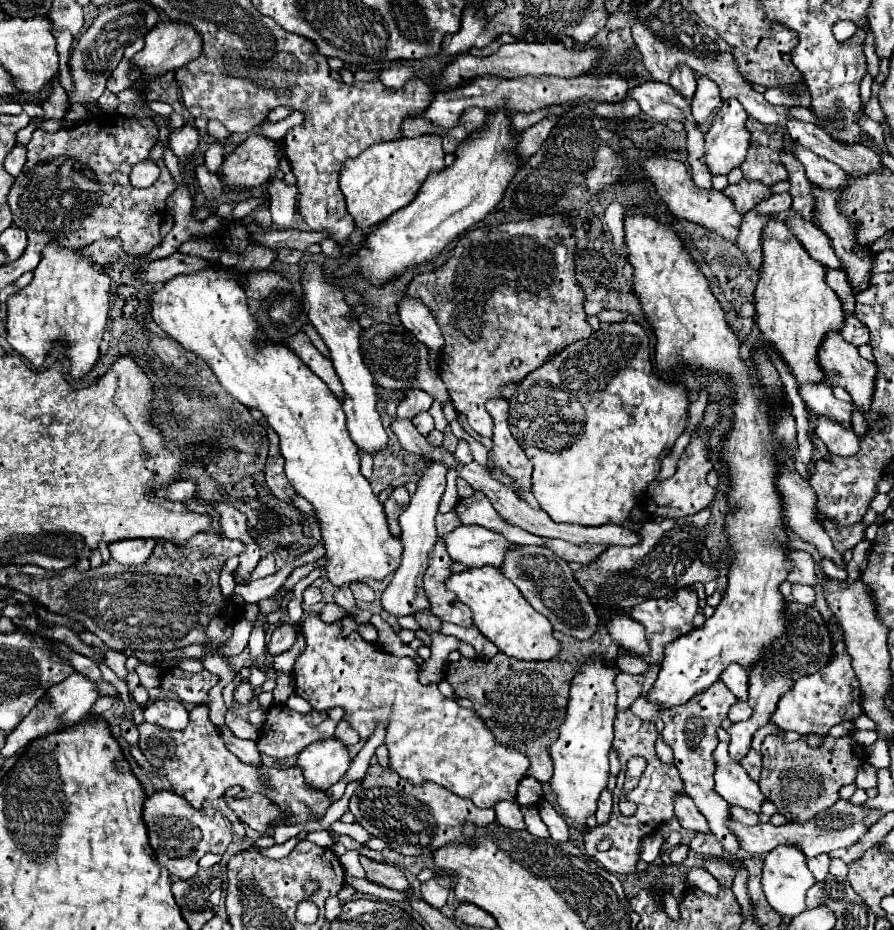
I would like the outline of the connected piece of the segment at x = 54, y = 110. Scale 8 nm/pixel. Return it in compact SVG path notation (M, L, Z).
M58 76L52 80L50 95L48 95L46 101L42 103L42 107L46 107L46 119L64 119L66 113L70 111L68 95L66 95L66 91L60 87Z

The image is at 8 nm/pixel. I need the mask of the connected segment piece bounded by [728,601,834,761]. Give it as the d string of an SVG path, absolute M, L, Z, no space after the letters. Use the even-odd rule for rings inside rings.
M792 601L786 607L786 617L788 617L786 633L782 635L782 639L778 639L778 643L774 643L774 651L770 655L766 655L766 659L762 659L762 663L754 665L750 669L748 705L752 707L752 717L748 721L734 723L728 729L728 733L730 733L728 751L734 761L740 761L746 757L746 753L750 751L752 735L770 721L770 715L772 715L776 703L780 701L780 697L784 693L788 693L800 677L820 671L834 659L834 639L830 637L830 631L826 627L822 615L814 607L806 607L802 603Z

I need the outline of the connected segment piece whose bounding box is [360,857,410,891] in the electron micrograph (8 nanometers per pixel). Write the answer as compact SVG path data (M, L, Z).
M360 857L360 863L362 863L364 871L366 871L368 881L378 883L378 885L388 887L388 889L396 889L396 891L410 889L410 881L406 879L406 875L396 865L376 863L376 861L366 859L366 857Z

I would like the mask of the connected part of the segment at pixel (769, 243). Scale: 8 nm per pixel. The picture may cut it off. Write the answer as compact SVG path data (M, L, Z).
M778 217L768 219L762 231L762 253L764 261L754 293L760 341L772 343L780 351L798 383L824 381L816 363L816 347L826 331L840 331L844 323L842 303L826 283L826 267L806 253L806 247L790 233L786 221Z

